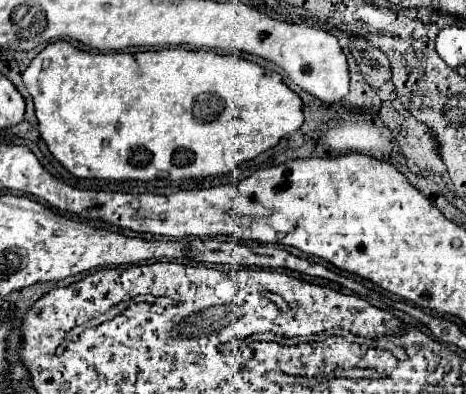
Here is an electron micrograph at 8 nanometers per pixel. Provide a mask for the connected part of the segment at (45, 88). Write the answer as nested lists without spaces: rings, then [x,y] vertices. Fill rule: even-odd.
[[[67,41],[49,43],[23,73],[23,83],[33,97],[35,115],[39,121],[41,137],[45,139],[51,155],[75,177],[103,179],[103,181],[153,181],[153,179],[199,179],[231,171],[235,165],[255,159],[263,151],[275,147],[285,135],[297,131],[303,123],[301,99],[291,91],[279,73],[269,73],[253,61],[231,53],[191,51],[191,49],[161,49],[161,51],[137,51],[137,53],[87,53],[73,47]]]

